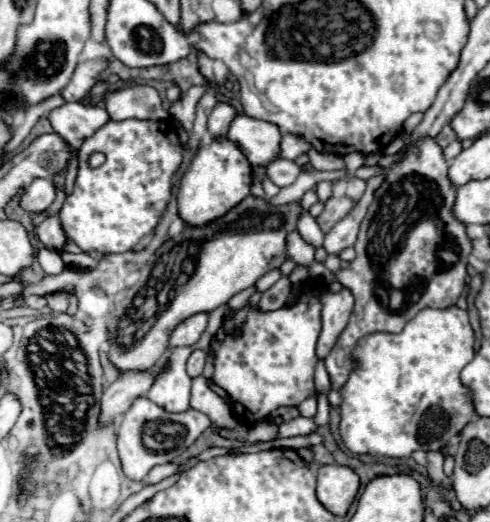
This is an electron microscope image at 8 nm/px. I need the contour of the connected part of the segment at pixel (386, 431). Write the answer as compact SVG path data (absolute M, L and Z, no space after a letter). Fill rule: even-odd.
M448 307L448 309L422 309L412 321L408 321L408 325L404 327L402 333L392 335L392 333L374 333L364 337L356 351L354 351L354 359L358 361L358 369L352 371L350 379L346 381L346 385L340 389L342 393L342 405L340 405L340 435L346 443L346 447L356 453L356 455L374 455L374 457L390 457L390 459L406 459L410 457L412 451L436 451L442 449L454 435L458 435L462 431L462 427L468 423L468 419L474 415L474 409L470 405L470 393L468 389L464 389L462 381L460 381L460 373L462 369L472 361L474 357L474 329L470 327L468 321L468 313L464 309L458 307Z

